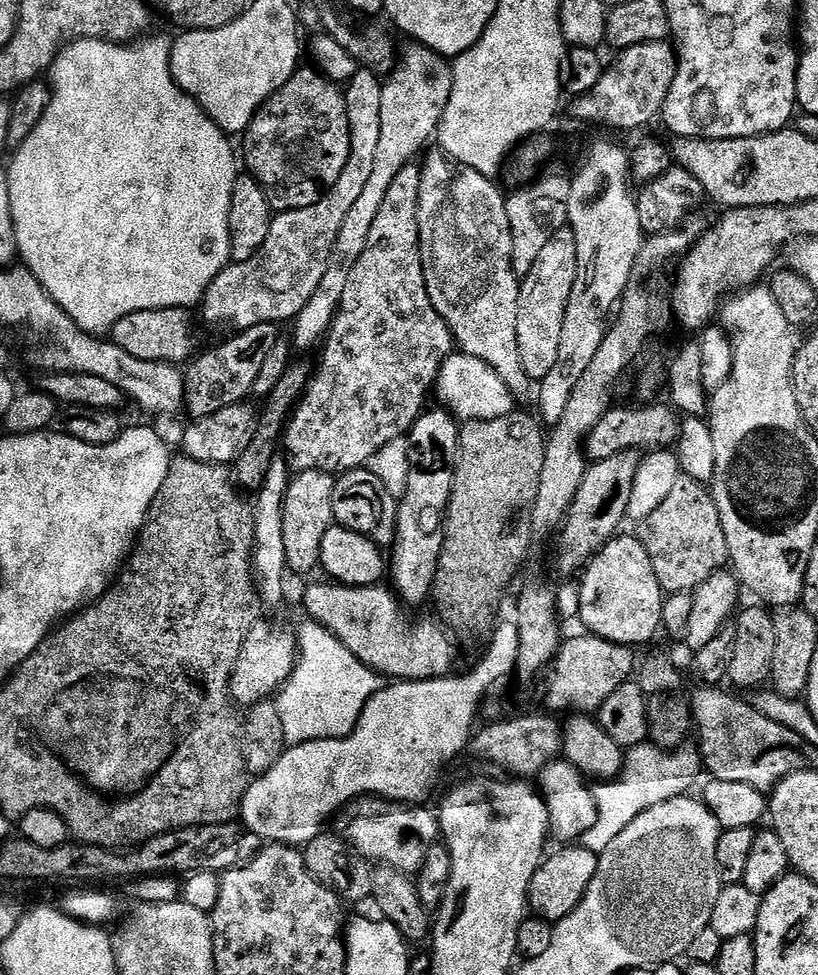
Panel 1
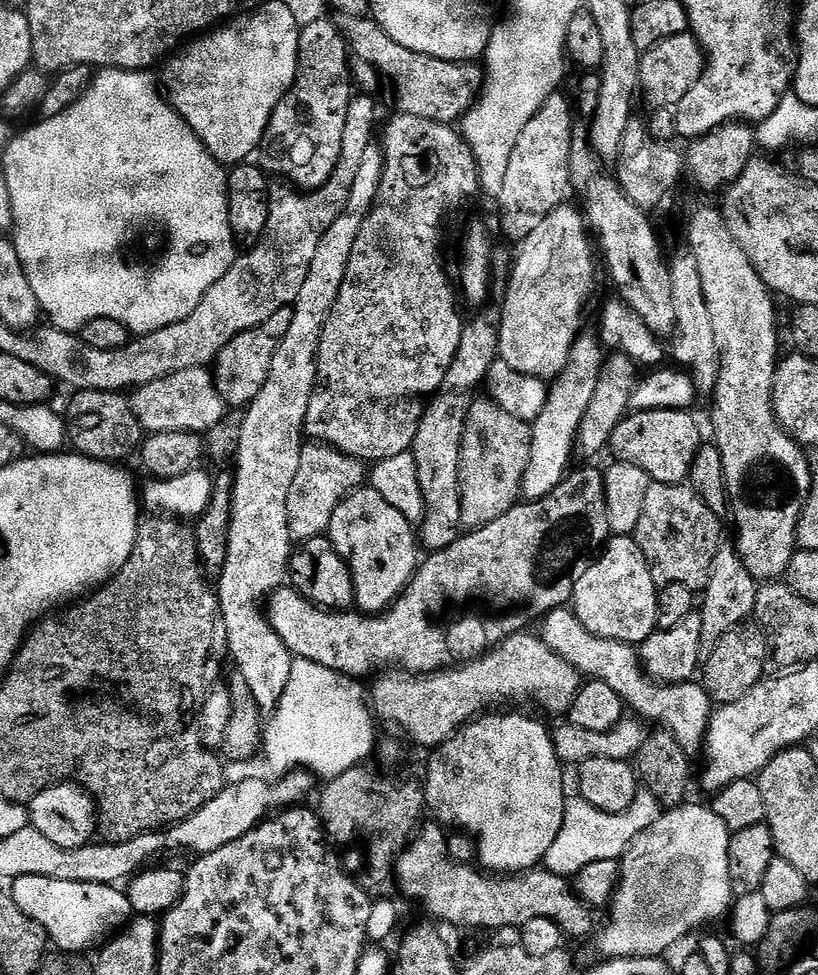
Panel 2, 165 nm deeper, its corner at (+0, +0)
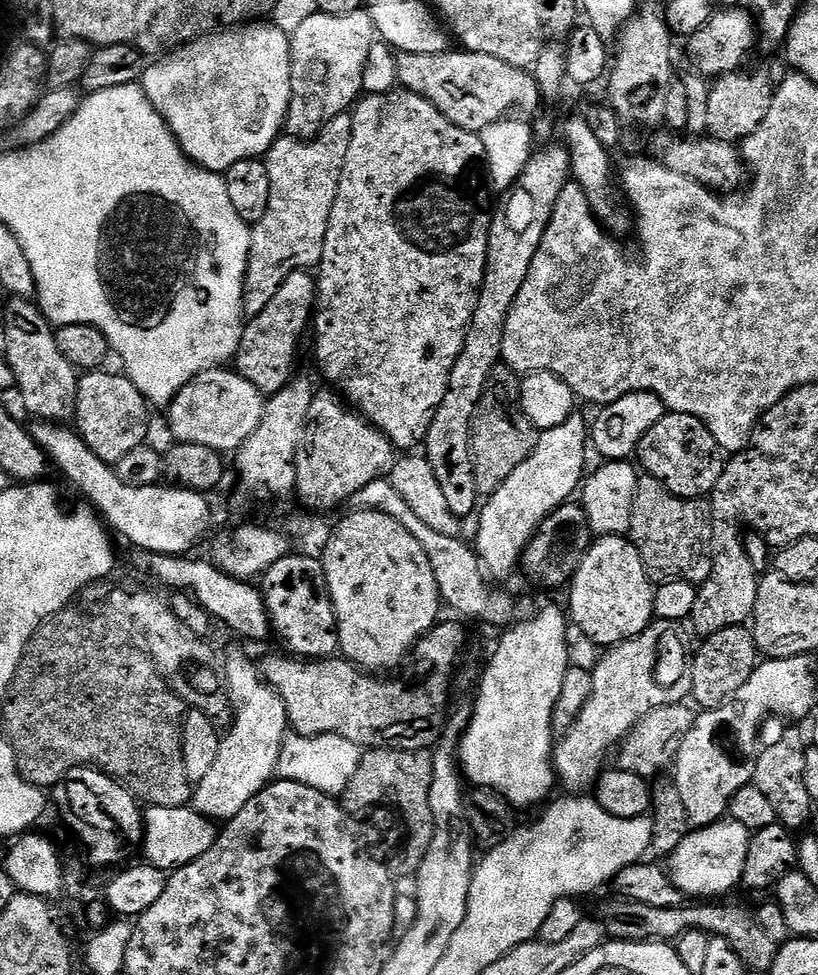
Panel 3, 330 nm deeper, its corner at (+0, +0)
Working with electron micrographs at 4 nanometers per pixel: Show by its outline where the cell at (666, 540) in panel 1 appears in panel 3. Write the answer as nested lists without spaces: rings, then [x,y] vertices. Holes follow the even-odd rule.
[[[647,474],[641,475],[638,490],[634,490],[630,539],[649,573],[657,577],[689,580],[699,586],[712,572],[712,525],[705,501],[675,496],[662,482]]]

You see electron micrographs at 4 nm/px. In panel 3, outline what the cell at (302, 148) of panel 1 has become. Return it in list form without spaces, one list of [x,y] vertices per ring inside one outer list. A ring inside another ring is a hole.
[[[366,10],[345,16],[315,14],[306,18],[290,39],[292,97],[288,103],[286,128],[297,138],[312,138],[327,128],[335,116],[345,115],[361,95],[363,71],[374,41],[372,15]]]

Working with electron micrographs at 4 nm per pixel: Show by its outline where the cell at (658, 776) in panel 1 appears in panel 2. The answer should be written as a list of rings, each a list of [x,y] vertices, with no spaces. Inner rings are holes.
[[[637,791],[634,802],[624,812],[609,814],[590,806],[590,802],[579,798],[569,799],[564,806],[562,830],[558,830],[558,838],[554,838],[554,846],[546,854],[543,867],[554,874],[574,878],[582,870],[582,866],[590,866],[590,862],[603,860],[619,861],[624,852],[660,816],[662,807],[654,794]]]

